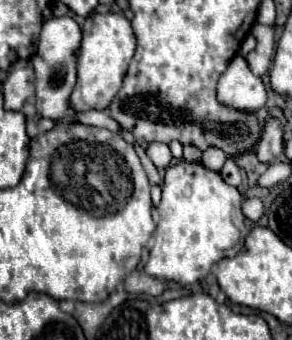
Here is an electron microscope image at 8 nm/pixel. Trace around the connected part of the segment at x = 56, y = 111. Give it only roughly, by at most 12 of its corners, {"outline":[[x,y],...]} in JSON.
{"outline":[[49,18],[33,58],[37,112],[121,134],[109,114],[73,112],[81,28]]}

